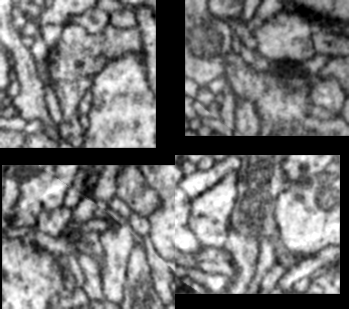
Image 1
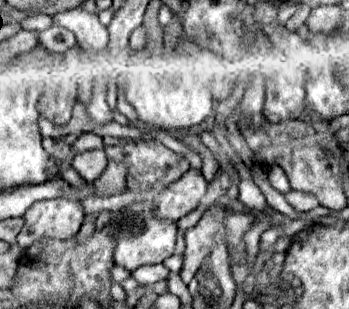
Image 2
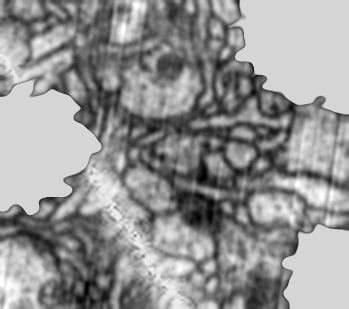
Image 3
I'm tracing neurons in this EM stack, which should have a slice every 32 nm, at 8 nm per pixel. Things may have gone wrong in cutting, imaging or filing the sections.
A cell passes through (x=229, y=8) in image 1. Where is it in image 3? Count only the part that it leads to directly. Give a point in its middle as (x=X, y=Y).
(x=214, y=162)

